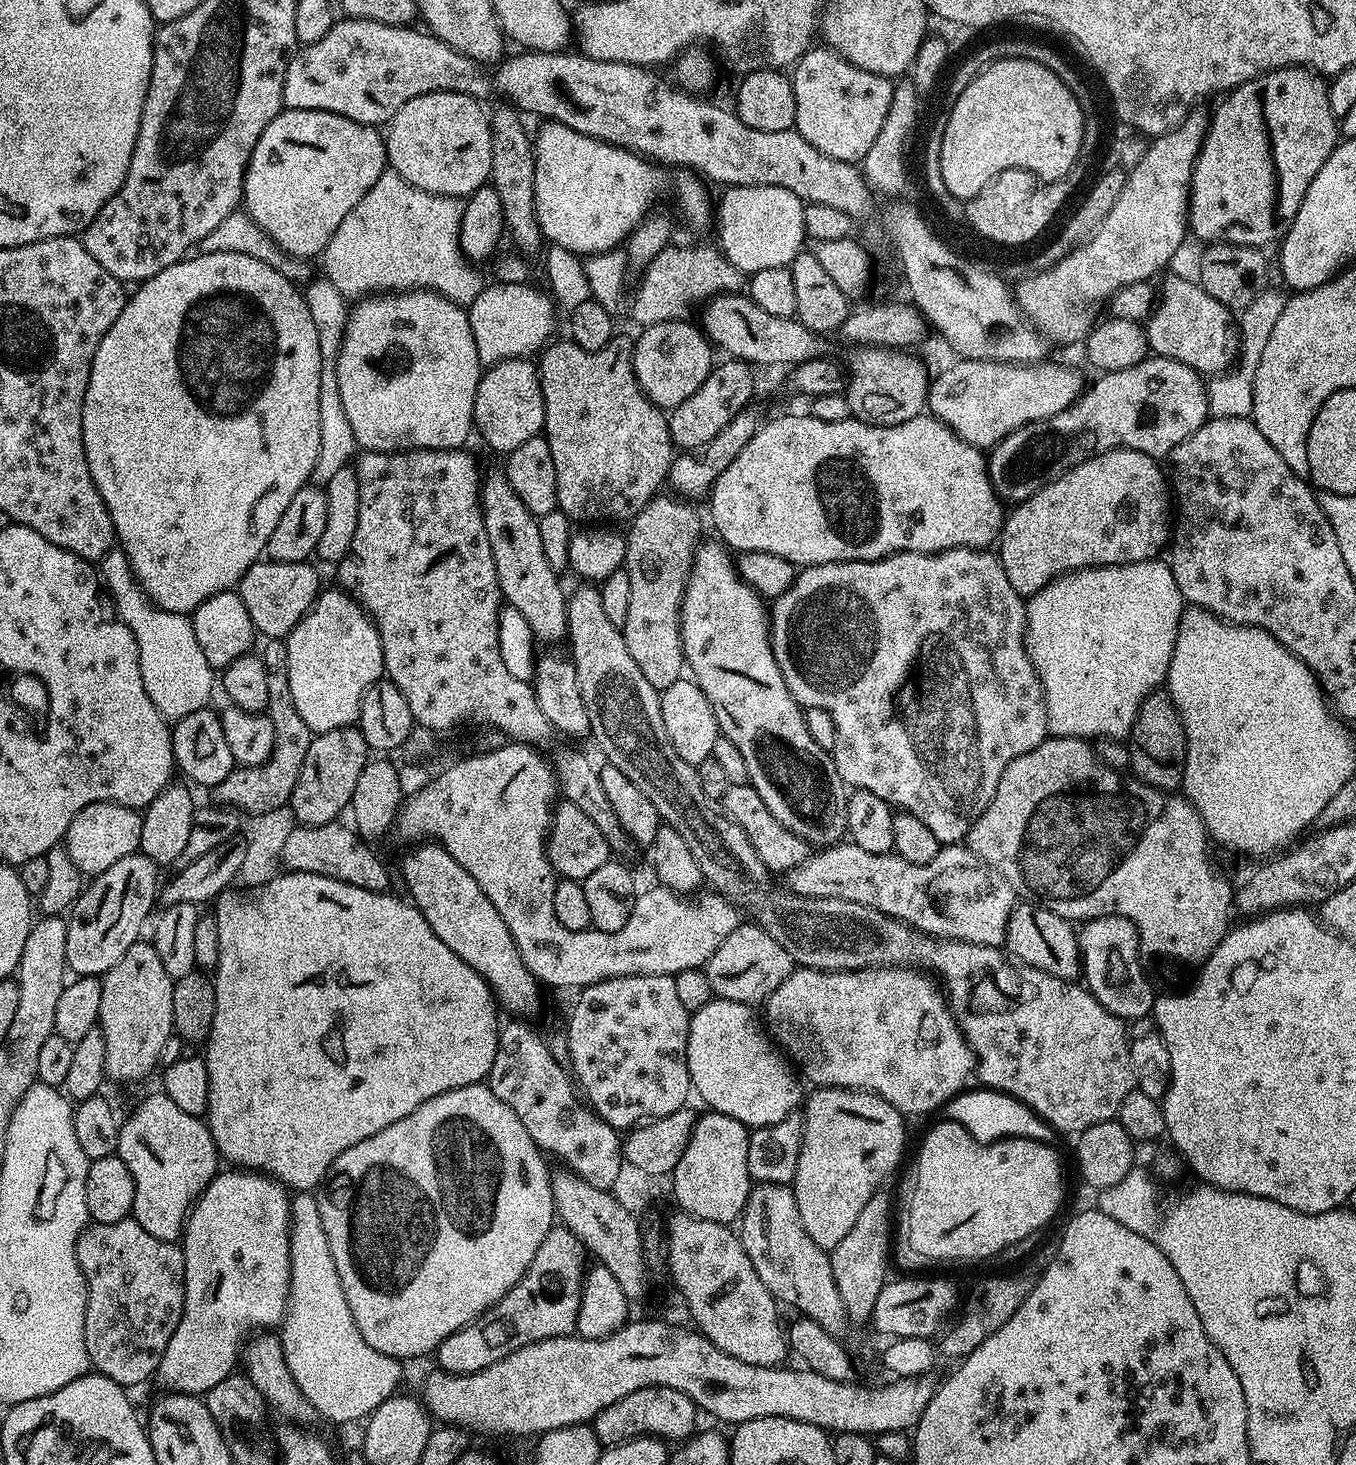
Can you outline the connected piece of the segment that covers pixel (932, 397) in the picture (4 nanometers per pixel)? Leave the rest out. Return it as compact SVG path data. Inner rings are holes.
M957 359L940 377L928 385L927 411L943 422L958 438L981 450L995 448L997 442L1030 422L1062 414L1086 387L1072 368L1064 364L1008 363L998 360Z

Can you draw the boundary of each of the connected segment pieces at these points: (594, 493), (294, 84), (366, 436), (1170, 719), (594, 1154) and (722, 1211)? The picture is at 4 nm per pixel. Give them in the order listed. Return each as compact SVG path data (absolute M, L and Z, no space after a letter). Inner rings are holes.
M564 338L561 344L549 343L539 353L538 371L540 373L540 389L544 395L544 430L543 437L550 446L550 458L554 458L554 474L558 482L558 498L556 507L559 511L568 515L573 522L579 520L600 520L596 522L608 522L604 520L624 520L630 522L644 507L665 487L668 479L668 471L674 459L674 445L672 435L668 429L668 416L665 409L659 408L638 386L638 378L634 374L632 365L633 345L620 338L613 338L602 350L582 350L582 346L573 344L571 339Z
M340 18L333 23L326 38L318 38L318 42L305 44L292 53L284 79L284 108L326 110L342 114L359 124L384 126L399 108L406 106L406 102L410 102L410 98L415 96L431 92L461 92L484 102L493 88L521 113L533 112L536 116L544 116L540 118L565 124L570 126L570 130L578 130L596 140L605 140L608 144L664 166L685 164L688 167L685 169L709 181L712 179L719 186L778 186L782 190L790 190L790 194L794 194L805 204L835 206L838 210L846 210L846 214L854 218L860 218L872 204L873 189L869 188L863 171L853 161L822 154L818 146L810 146L810 142L806 142L806 138L802 138L802 134L792 128L773 132L754 130L746 126L746 122L739 120L735 111L728 109L727 112L726 109L704 100L708 98L686 92L671 79L659 80L652 73L655 71L638 64L595 60L583 54L571 56L571 51L568 50L520 50L517 53L517 56L509 55L495 65L493 72L496 73L491 80L484 73L487 71L476 61L463 56L458 49L451 48L427 30L419 32L416 26Z
M413 290L410 292L393 292L391 294L372 294L363 300L355 301L348 313L348 325L344 331L344 342L334 358L334 367L338 374L339 390L342 393L342 407L346 410L346 419L354 429L357 445L366 452L413 452L416 448L446 450L463 449L468 435L473 435L474 398L478 382L482 375L482 365L478 358L478 346L474 346L474 330L470 330L467 311L437 292Z
M1167 691L1151 692L1142 702L1126 740L1131 775L1164 792L1175 793L1184 783L1184 759L1188 743L1184 724Z
M512 1018L509 1024L501 1023L500 1049L494 1054L494 1062L486 1077L488 1089L498 1098L502 1098L502 1102L506 1102L506 1106L510 1106L514 1114L518 1114L518 1122L526 1126L526 1134L530 1134L530 1138L541 1152L549 1157L557 1156L567 1171L578 1174L583 1180L590 1182L590 1186L611 1190L617 1181L619 1168L625 1164L621 1133L611 1128L581 1099L574 1087L573 1077L566 1071L565 1065L559 1064L554 1054L550 1054L547 1039L543 1035L540 1037L528 1024L531 1023L524 1018Z
M705 1111L705 1116L701 1115L699 1119L696 1121L696 1126L692 1131L692 1137L690 1138L690 1142L686 1146L686 1150L682 1154L682 1158L678 1162L678 1166L674 1171L670 1173L670 1181L672 1180L672 1192L676 1195L676 1200L681 1204L683 1211L690 1216L697 1216L699 1220L709 1220L710 1222L718 1222L719 1224L727 1224L729 1226L735 1225L737 1221L739 1221L740 1217L744 1214L744 1207L746 1206L746 1202L748 1201L748 1195L750 1194L750 1190L752 1189L752 1185L754 1183L752 1179L752 1175L750 1174L750 1170L746 1166L746 1150L748 1149L748 1133L749 1129L745 1127L740 1121L736 1121L732 1117L728 1117L724 1113L718 1113L715 1111Z

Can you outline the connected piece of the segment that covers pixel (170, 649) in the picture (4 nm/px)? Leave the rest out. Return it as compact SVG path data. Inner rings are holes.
M113 547L99 561L98 571L103 587L116 607L116 614L134 634L140 651L140 669L142 686L150 694L150 702L164 715L164 719L175 722L194 714L194 710L209 707L212 696L212 676L214 670L198 646L198 637L194 634L191 615L182 612L167 612L149 600L140 588L128 556L123 547Z

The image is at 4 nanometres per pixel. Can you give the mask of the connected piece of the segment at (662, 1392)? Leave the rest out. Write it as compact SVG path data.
M654 1386L634 1390L634 1394L626 1394L626 1398L606 1406L606 1410L599 1412L595 1420L591 1421L591 1425L604 1446L635 1440L638 1436L654 1436L665 1442L684 1442L697 1431L696 1416L696 1403L682 1394L682 1390L674 1390L670 1386Z

